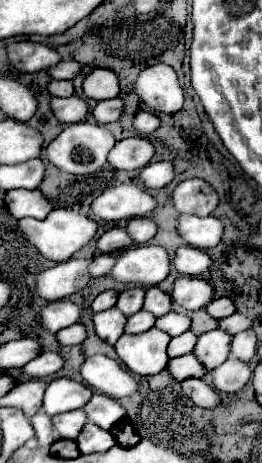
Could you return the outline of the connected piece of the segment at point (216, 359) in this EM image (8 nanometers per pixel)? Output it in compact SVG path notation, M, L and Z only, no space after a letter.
M220 329L202 333L202 337L198 337L198 343L194 347L194 355L202 361L202 365L212 371L216 369L220 363L224 363L230 355L230 335L226 335Z

